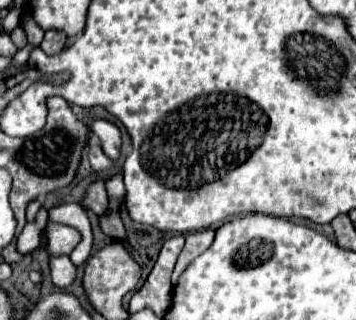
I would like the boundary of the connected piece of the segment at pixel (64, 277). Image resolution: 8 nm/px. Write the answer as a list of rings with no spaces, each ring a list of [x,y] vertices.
[[[59,256],[59,258],[51,258],[51,280],[57,288],[67,288],[73,284],[75,280],[75,266],[71,264],[69,256]]]

